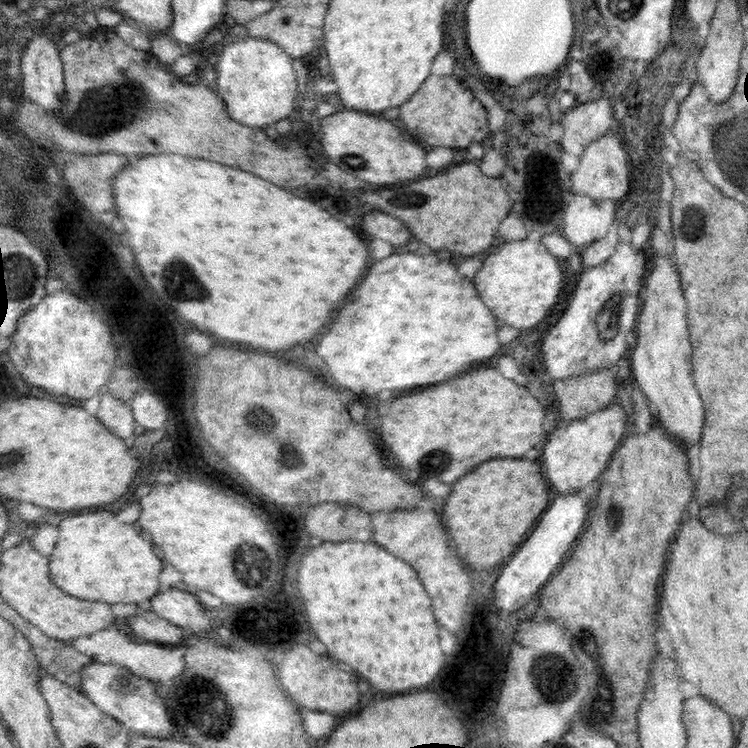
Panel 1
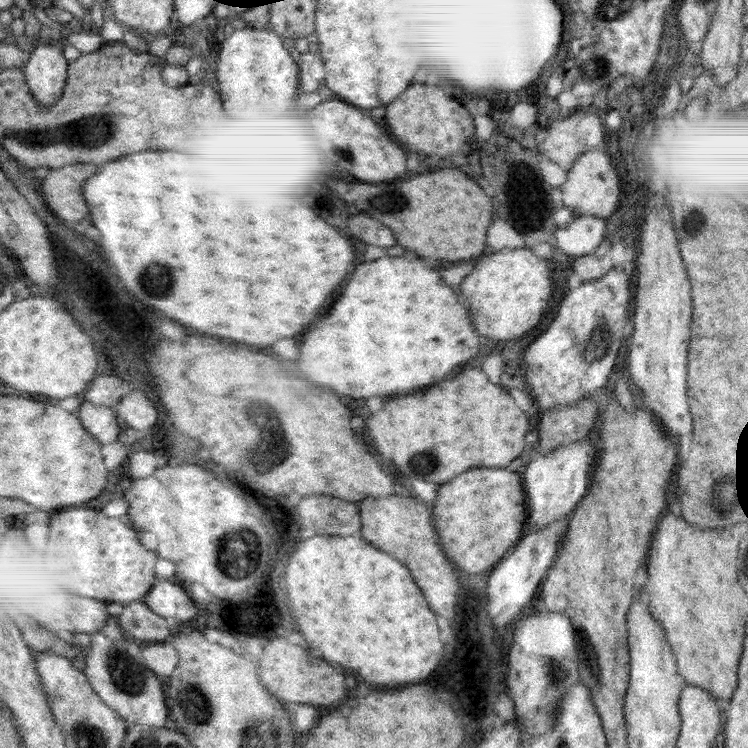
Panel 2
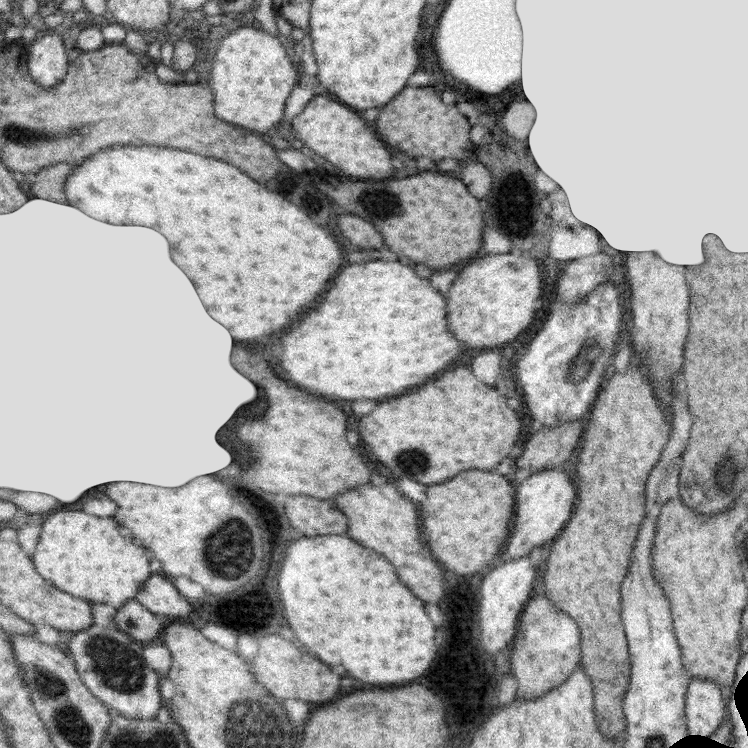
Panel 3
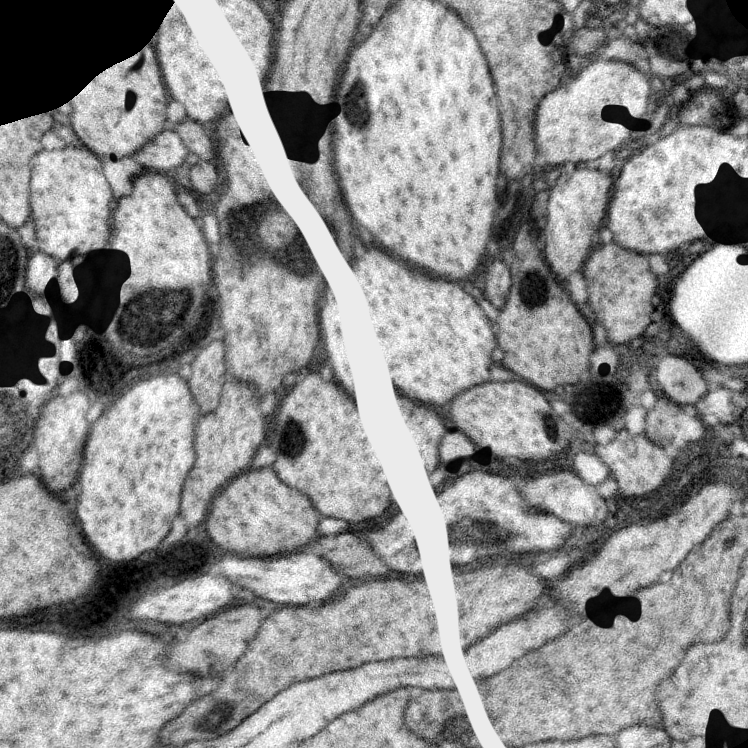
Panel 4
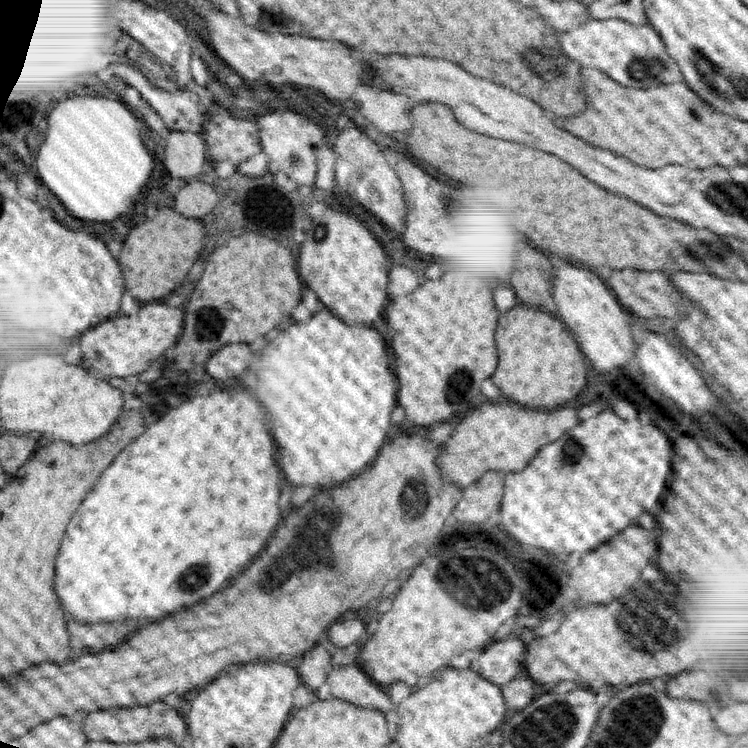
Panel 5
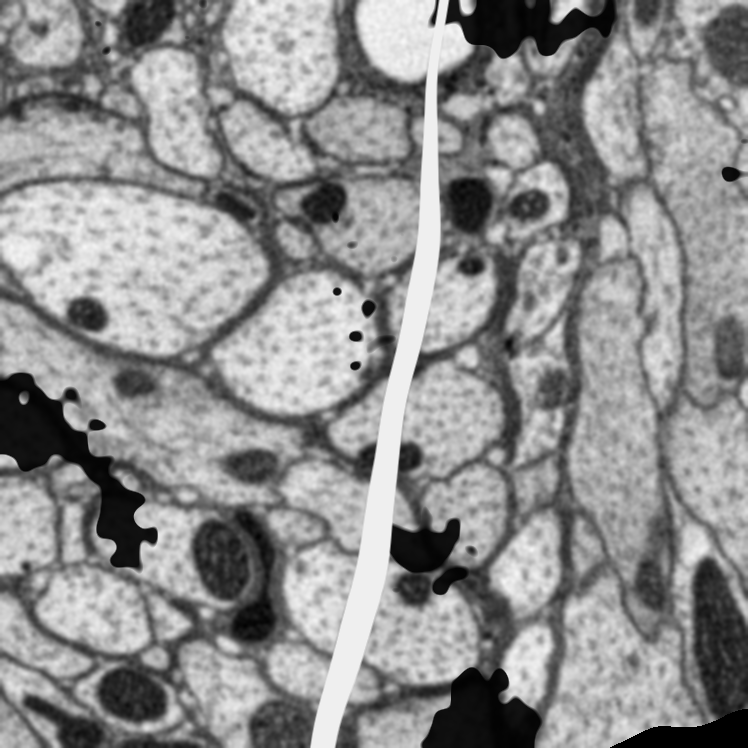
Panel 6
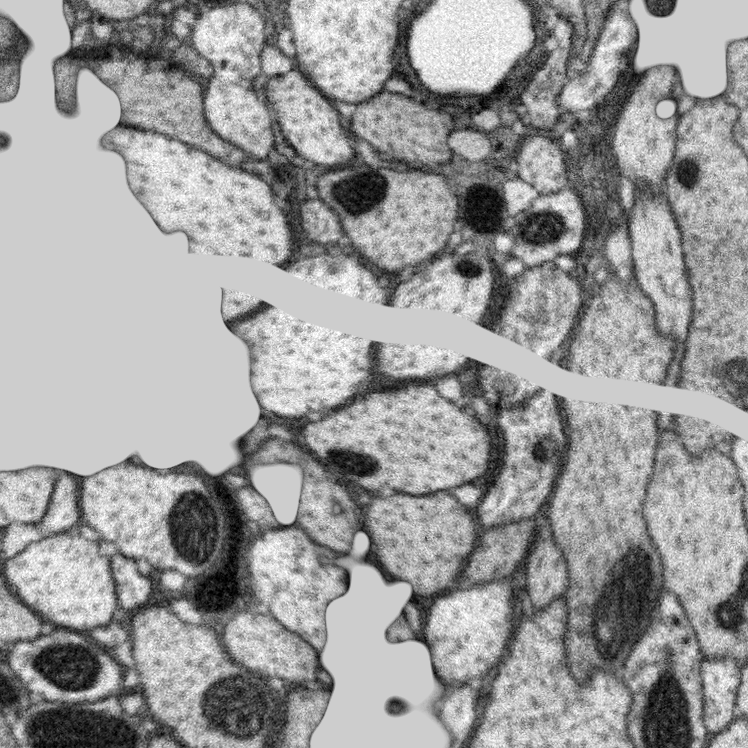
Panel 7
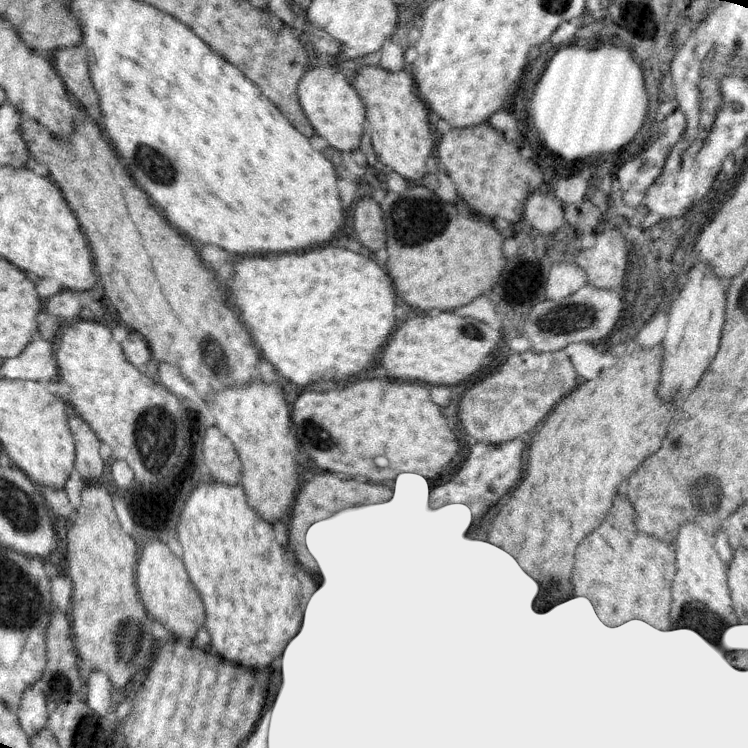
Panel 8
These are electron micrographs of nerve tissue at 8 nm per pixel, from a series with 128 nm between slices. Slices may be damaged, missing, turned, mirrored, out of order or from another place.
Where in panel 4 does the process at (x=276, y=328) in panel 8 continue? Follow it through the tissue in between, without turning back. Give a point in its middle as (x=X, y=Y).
(x=428, y=338)

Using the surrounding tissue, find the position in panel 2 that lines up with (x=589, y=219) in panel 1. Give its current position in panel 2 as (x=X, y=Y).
(x=588, y=222)

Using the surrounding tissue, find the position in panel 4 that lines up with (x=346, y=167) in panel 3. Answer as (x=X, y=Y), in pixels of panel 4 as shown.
(x=552, y=250)

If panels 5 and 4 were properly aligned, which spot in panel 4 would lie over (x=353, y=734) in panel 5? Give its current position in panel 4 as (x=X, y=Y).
(x=110, y=118)

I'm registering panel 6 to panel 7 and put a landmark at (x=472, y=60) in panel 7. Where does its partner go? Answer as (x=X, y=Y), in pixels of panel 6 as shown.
(x=417, y=46)

